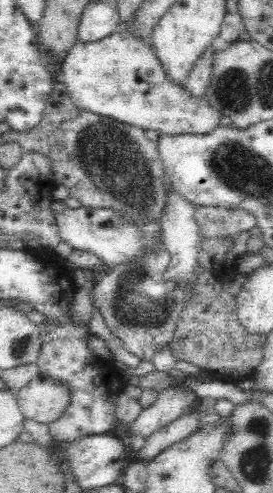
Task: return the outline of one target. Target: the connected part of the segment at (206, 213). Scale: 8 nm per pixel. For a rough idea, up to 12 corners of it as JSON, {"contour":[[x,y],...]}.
{"contour":[[196,206],[201,238],[236,236],[257,226],[241,208]]}

